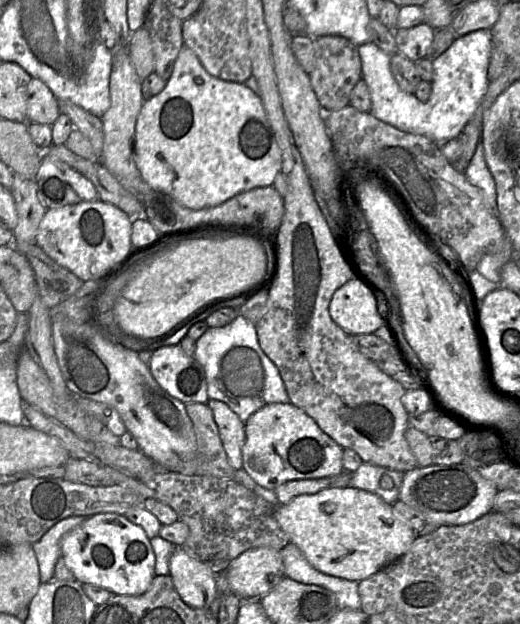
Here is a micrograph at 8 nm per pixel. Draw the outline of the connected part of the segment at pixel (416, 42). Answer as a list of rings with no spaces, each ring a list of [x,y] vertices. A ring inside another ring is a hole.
[[[426,23],[395,30],[398,51],[413,61],[425,58],[434,41],[436,31]]]

